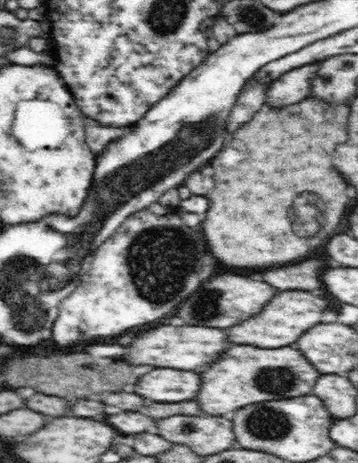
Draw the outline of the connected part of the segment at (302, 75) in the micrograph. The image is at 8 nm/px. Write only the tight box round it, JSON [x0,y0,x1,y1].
[267,62,317,109]

